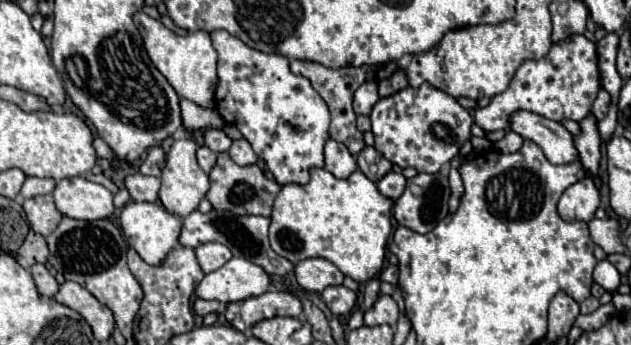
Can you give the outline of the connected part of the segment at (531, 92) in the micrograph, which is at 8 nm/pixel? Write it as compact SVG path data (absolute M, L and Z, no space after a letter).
M571 35L569 39L553 43L551 51L545 57L525 61L513 75L507 91L495 95L487 107L475 111L475 125L479 125L483 131L509 131L509 117L521 109L553 121L581 121L591 113L591 105L599 89L601 79L595 43L585 35Z

